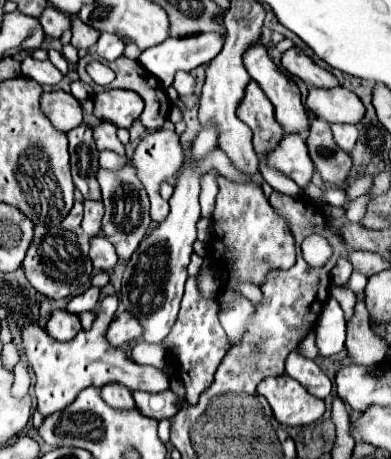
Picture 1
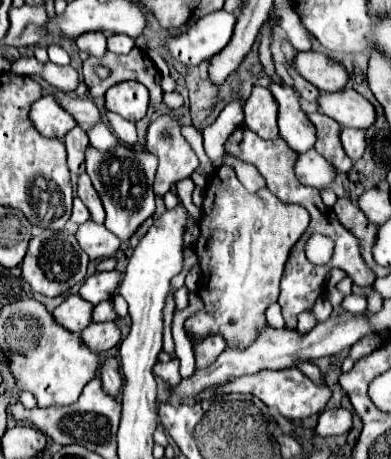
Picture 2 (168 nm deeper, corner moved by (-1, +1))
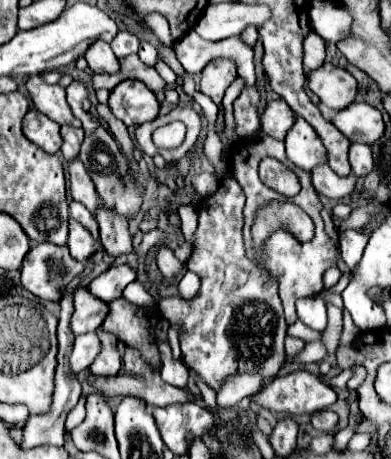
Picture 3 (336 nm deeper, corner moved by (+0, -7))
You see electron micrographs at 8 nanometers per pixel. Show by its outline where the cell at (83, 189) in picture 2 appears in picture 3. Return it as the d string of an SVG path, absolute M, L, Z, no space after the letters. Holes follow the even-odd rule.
M71 160L69 162L69 180L71 180L73 200L85 204L95 214L99 196L95 192L95 184L93 184L93 180L89 180L89 172L81 164L81 160Z

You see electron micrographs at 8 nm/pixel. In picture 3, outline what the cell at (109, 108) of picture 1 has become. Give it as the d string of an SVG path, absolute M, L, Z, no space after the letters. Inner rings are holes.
M123 80L117 84L109 94L109 108L125 126L141 126L159 114L155 94L139 80Z

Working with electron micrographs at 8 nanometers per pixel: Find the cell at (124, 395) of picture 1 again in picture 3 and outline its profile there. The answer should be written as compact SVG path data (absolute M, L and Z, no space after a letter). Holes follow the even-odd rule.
M97 328L97 334L99 334L99 340L101 340L101 352L97 356L97 360L91 364L91 372L95 376L115 376L121 368L121 356L119 356L119 350L117 350L117 336L103 330L103 328Z

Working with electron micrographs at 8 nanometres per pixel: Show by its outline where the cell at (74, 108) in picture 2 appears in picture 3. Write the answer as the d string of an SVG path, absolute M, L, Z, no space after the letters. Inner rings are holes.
M31 76L27 80L27 90L33 100L35 110L45 114L57 124L69 124L69 126L81 126L81 122L71 114L71 108L65 100L65 88L59 84L49 86L39 76Z

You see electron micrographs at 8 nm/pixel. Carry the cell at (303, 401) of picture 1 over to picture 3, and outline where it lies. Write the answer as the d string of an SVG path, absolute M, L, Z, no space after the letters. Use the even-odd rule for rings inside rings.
M297 370L285 376L275 376L263 390L251 398L267 410L279 414L315 414L329 408L337 394L331 386L323 384L315 374L307 370Z

